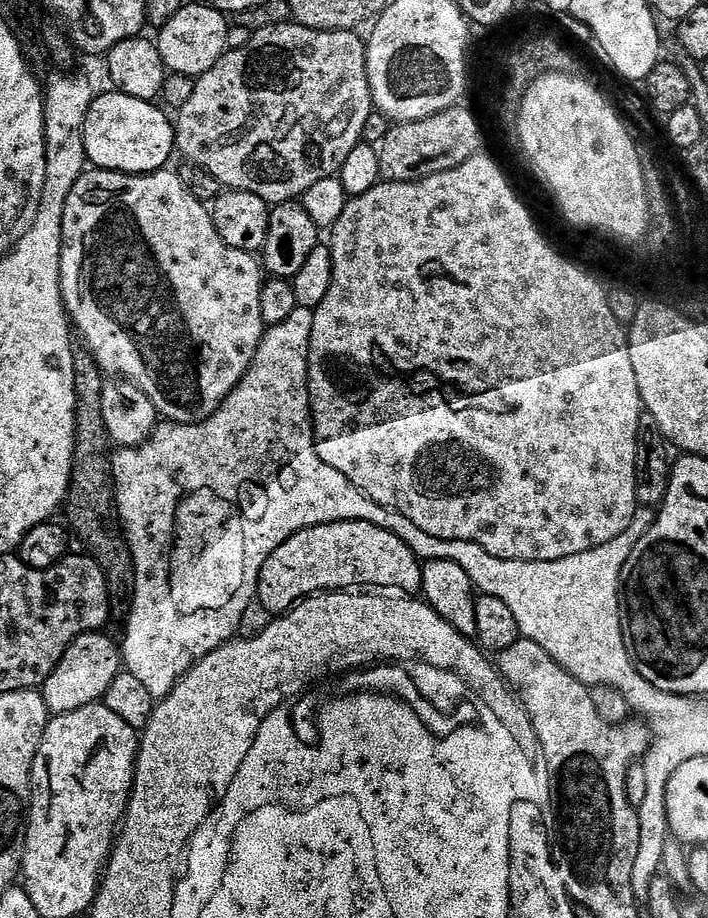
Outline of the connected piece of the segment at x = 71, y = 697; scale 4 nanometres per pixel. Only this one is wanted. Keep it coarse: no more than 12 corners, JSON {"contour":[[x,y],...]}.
{"contour":[[104,632],[70,645],[40,693],[51,715],[103,701],[123,671]]}

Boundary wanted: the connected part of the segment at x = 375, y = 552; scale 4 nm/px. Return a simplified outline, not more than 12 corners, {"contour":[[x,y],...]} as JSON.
{"contour":[[377,524],[294,534],[258,604],[287,614],[326,592],[421,591],[415,552]]}

